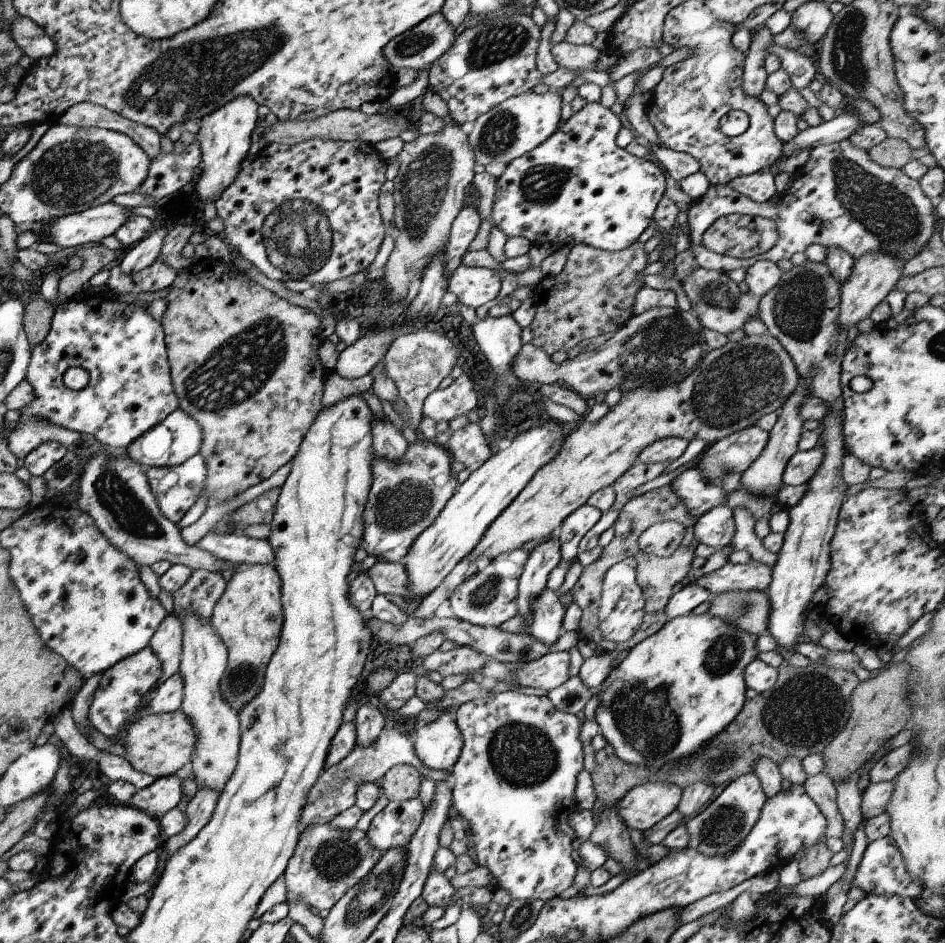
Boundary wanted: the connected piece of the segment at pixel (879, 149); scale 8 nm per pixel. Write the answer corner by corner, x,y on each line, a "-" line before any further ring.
885,137
867,151
868,157
884,167
901,169
914,156
912,148
900,138

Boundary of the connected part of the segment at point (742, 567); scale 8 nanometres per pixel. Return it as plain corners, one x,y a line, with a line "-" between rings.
750,558
745,564
727,562
693,583
716,595
725,591
765,590
771,579
772,568

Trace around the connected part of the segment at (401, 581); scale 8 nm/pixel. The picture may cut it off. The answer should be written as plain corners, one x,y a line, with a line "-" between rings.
377,560
366,571
362,571
371,580
375,592
379,594
406,595
406,578
402,562

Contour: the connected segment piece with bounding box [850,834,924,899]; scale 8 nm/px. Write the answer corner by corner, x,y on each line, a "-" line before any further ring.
889,834
867,843
853,874
852,886
858,886
866,895
890,894
918,899
924,894
919,880
907,872
902,856

